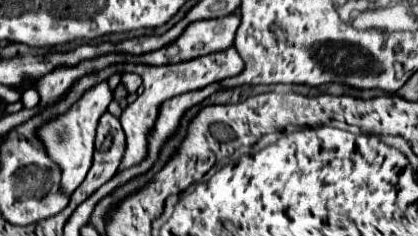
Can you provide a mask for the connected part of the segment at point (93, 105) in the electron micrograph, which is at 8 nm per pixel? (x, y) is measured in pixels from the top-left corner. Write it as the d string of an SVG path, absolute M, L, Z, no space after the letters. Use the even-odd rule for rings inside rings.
M101 82L95 88L91 88L67 114L57 118L57 122L53 122L53 126L49 126L49 134L63 134L63 138L47 138L47 144L45 144L49 150L49 156L61 166L61 172L63 172L61 192L71 194L83 182L87 170L91 168L95 128L97 128L99 116L107 110L109 102L111 102L111 90L105 82Z

